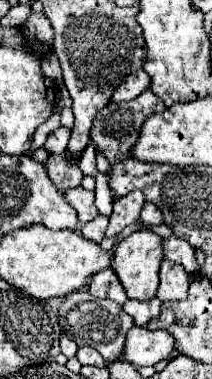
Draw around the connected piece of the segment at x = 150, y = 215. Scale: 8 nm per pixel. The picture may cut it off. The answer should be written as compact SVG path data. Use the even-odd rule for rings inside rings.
M146 201L144 207L142 207L142 213L140 213L140 223L144 223L144 225L162 223L162 213L160 213L160 209L158 209L154 203Z

